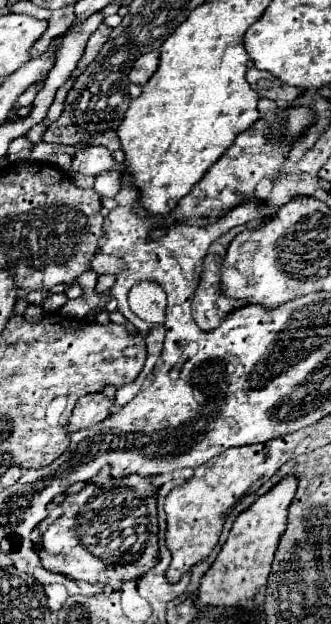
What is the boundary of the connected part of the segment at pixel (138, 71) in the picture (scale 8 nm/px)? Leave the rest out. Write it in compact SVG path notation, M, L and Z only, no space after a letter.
M157 53L141 55L141 57L135 61L135 65L133 65L131 73L129 73L129 81L135 83L135 85L145 85L145 83L151 79L151 75L155 73L157 65L159 65L159 55L157 55Z

